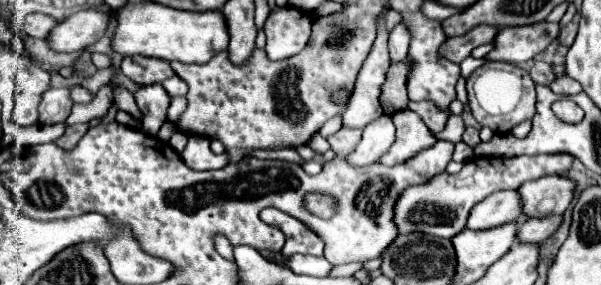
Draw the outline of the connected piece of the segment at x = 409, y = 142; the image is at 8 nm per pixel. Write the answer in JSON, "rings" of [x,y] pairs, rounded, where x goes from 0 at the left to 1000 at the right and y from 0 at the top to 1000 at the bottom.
{"rings":[[[669,386],[662,407],[652,414],[652,428],[659,442],[659,491],[649,512],[649,526],[626,561],[629,575],[639,575],[639,582],[672,575],[705,519],[715,519],[725,505],[725,477],[712,456],[702,414],[692,407],[692,393]]]}

